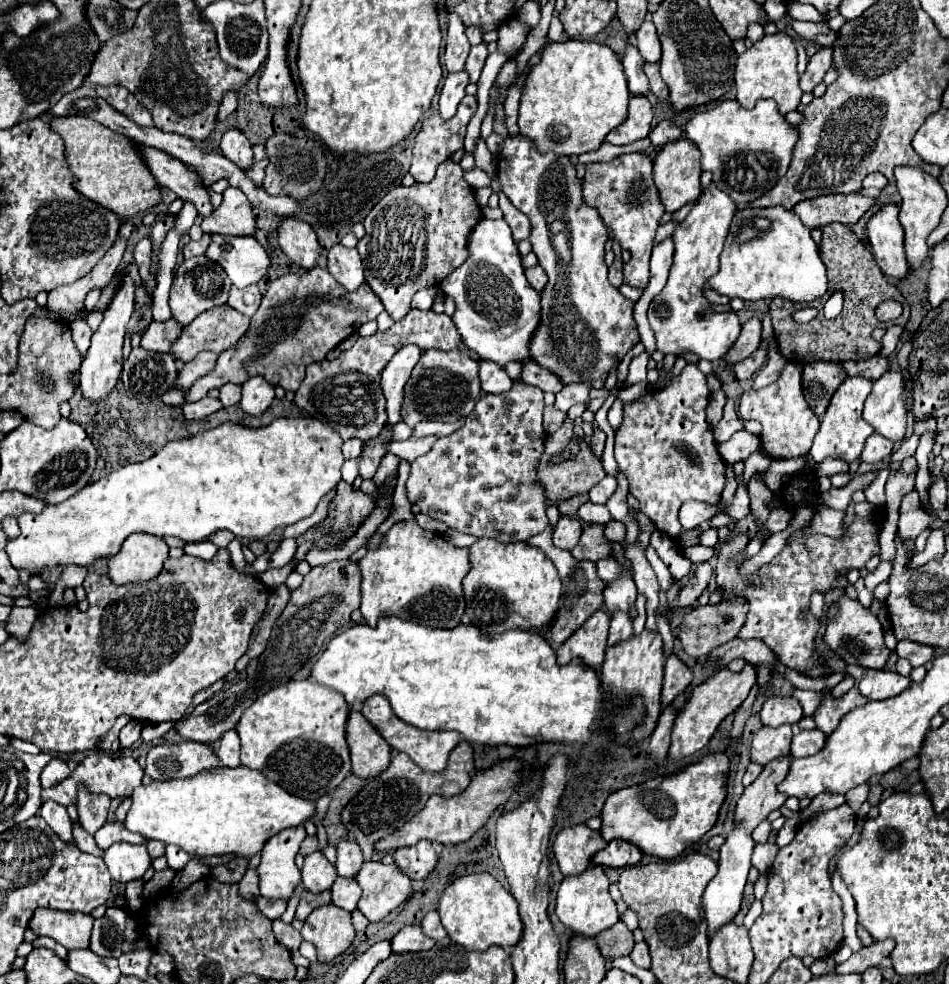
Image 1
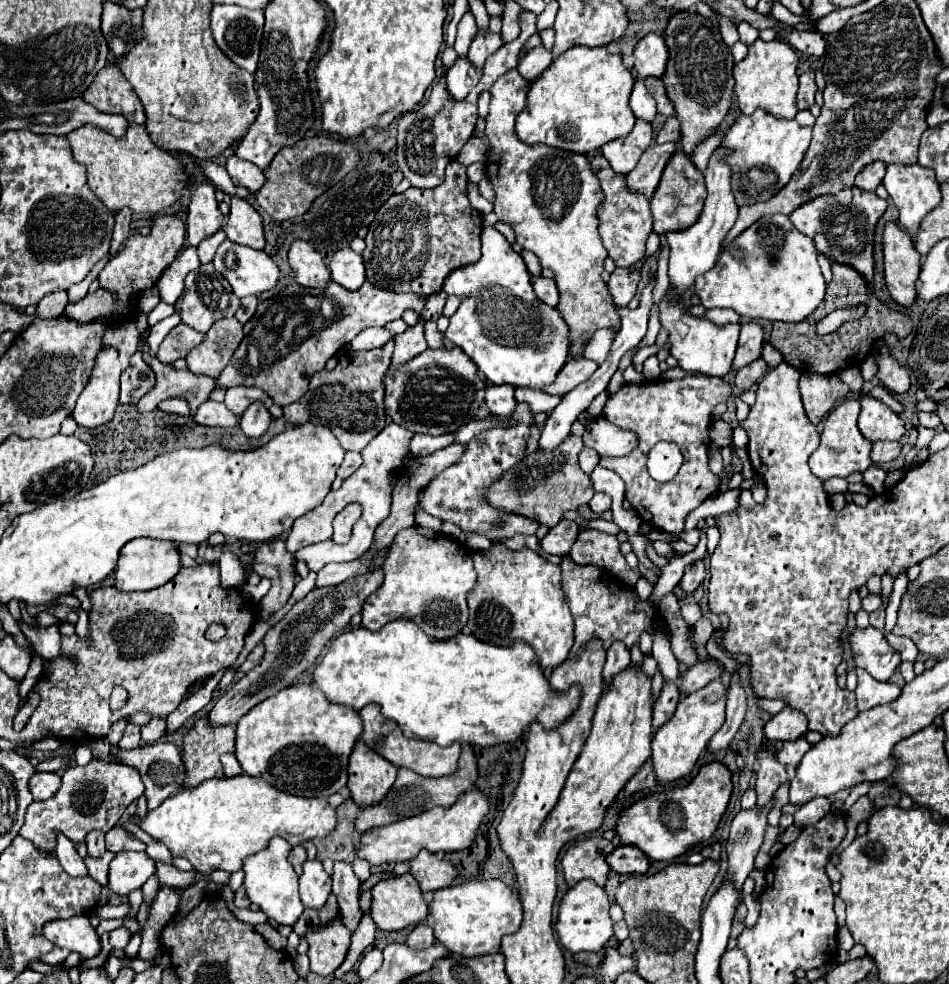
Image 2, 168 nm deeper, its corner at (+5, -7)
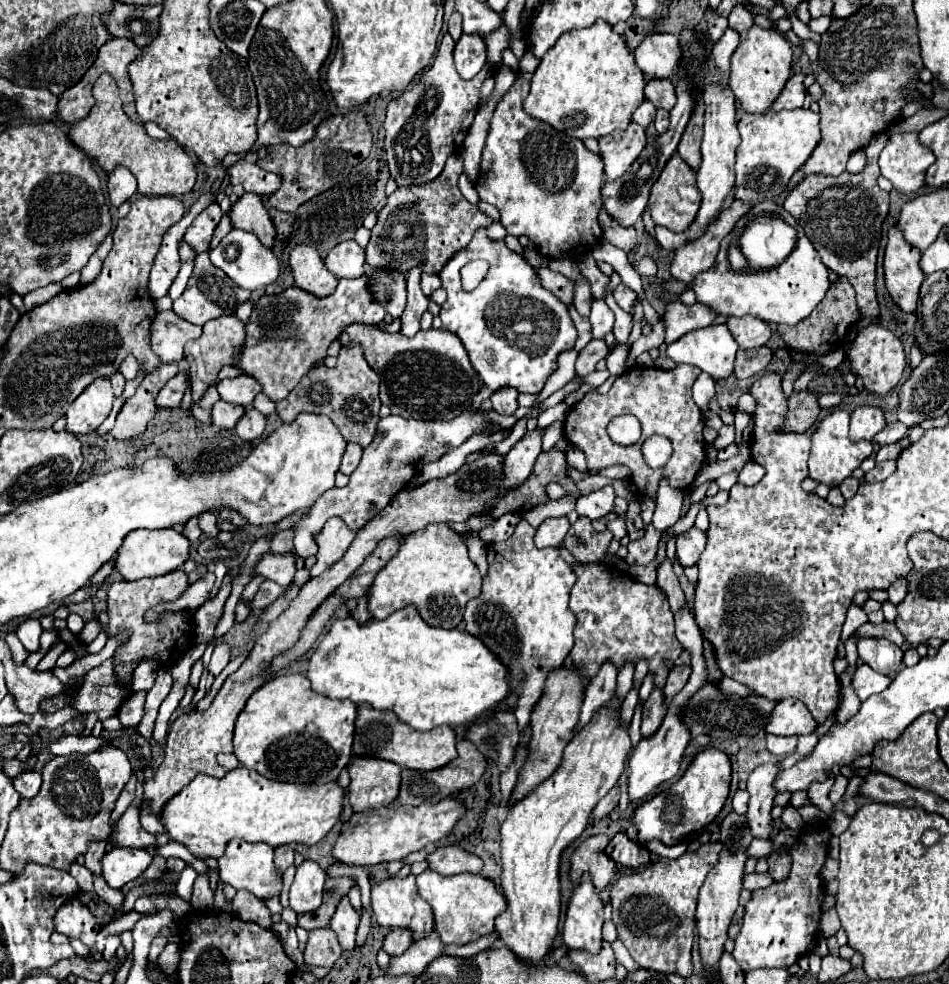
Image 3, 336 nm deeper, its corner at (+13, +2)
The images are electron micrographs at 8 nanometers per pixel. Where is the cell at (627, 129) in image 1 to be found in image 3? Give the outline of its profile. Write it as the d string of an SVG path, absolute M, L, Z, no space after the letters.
M635 122L629 124L629 128L623 132L623 140L611 140L601 142L599 140L599 156L605 164L605 180L613 182L621 178L627 168L637 160L641 150L645 148L645 128L637 126Z

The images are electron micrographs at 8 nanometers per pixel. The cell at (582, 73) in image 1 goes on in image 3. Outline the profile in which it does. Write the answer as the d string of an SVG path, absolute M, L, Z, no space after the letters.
M597 20L595 26L563 34L555 42L555 46L545 52L533 74L531 92L523 104L523 110L535 118L541 118L543 122L549 122L553 128L561 132L571 132L573 138L601 138L617 128L625 130L629 126L633 110L645 100L643 88L645 74L637 68L635 58L629 52L623 36L617 34L613 26L609 26L607 22Z

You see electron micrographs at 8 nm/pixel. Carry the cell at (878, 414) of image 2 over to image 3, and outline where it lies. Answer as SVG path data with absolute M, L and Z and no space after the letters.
M859 406L851 414L851 430L849 438L853 442L859 440L873 440L873 436L885 428L885 416L879 408L875 406Z

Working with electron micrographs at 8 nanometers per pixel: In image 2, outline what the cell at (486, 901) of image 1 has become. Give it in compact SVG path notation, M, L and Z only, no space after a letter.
M499 879L467 881L461 885L437 889L429 907L437 941L443 943L451 953L463 957L495 953L501 945L503 935L515 933L523 919L519 897L515 897L513 891Z

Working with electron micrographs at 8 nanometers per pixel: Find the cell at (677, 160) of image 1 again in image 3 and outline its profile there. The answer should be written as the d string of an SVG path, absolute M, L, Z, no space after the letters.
M673 154L673 158L667 162L665 170L661 172L659 180L651 188L651 198L649 198L649 210L651 218L655 220L657 226L669 228L673 232L683 232L693 224L693 218L697 216L701 204L701 194L695 184L695 170L689 168L679 154Z

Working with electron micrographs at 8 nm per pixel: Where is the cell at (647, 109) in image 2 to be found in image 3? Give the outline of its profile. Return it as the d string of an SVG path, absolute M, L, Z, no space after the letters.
M645 100L645 102L635 110L633 122L637 122L637 124L643 126L643 128L647 128L653 120L655 120L655 106L653 106L649 100Z

